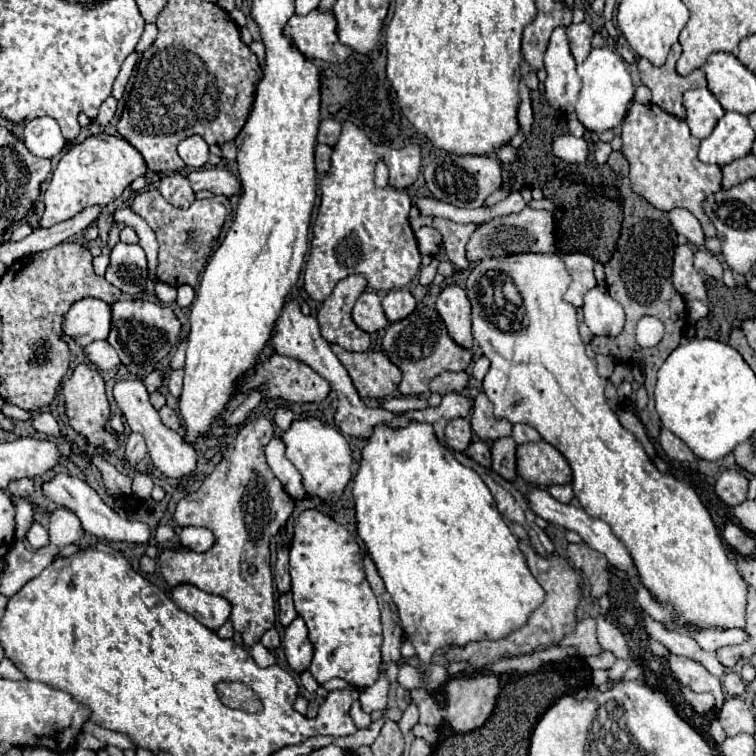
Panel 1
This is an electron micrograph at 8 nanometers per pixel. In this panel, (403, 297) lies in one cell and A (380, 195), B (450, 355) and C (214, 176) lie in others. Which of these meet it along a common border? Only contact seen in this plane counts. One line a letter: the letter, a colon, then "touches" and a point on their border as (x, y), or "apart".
A: touches (396, 288)
B: touches (405, 317)
C: apart

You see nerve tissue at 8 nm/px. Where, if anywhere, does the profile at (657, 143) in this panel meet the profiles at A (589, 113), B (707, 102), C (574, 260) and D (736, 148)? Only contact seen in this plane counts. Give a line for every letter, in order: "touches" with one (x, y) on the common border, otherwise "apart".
A: touches (625, 113)
B: touches (690, 130)
C: apart
D: touches (705, 162)

